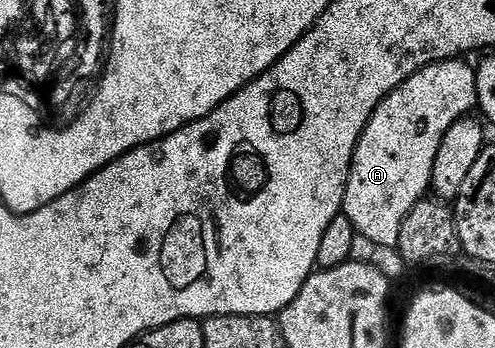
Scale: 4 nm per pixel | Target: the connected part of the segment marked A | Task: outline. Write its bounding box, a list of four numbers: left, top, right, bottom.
[342,59,478,249]

